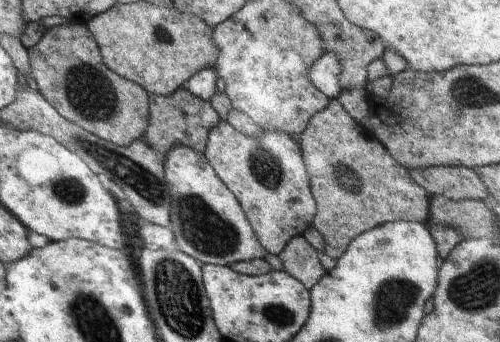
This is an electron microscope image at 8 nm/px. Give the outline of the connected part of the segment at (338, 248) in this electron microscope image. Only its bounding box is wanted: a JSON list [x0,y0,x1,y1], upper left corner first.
[300,99,430,260]

